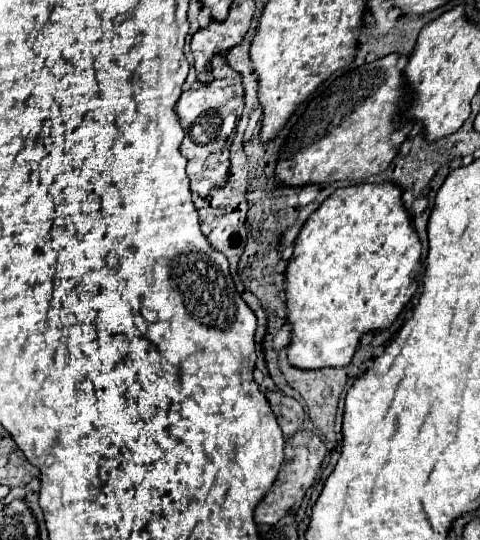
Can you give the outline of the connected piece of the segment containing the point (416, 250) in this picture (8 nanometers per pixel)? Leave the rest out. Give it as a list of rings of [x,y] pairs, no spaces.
[[[382,182],[382,184],[356,184],[356,186],[346,186],[346,188],[336,188],[324,202],[322,206],[310,214],[306,224],[302,226],[298,240],[294,244],[294,254],[288,260],[286,266],[286,310],[288,310],[288,320],[292,322],[292,340],[288,348],[288,360],[292,366],[310,370],[310,368],[322,368],[322,366],[346,366],[352,360],[352,354],[358,346],[358,340],[362,334],[370,330],[380,330],[390,326],[400,310],[408,304],[412,294],[418,288],[422,264],[420,264],[420,252],[422,252],[422,242],[412,226],[412,218],[404,208],[402,202],[402,188],[394,182]]]

